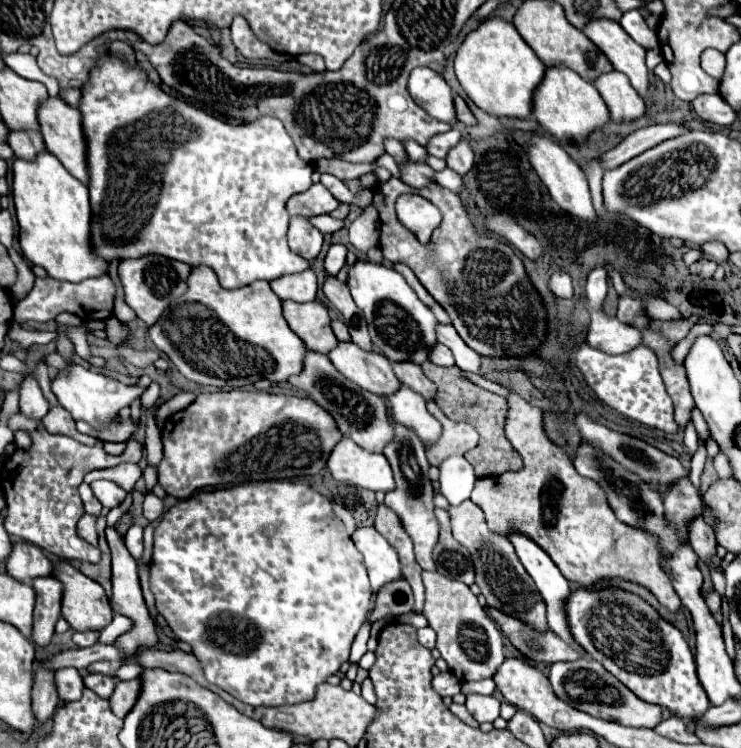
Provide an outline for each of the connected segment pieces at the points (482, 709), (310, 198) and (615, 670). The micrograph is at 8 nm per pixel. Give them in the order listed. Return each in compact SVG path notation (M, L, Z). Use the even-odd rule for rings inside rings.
M466 694L466 708L480 724L482 722L494 722L500 714L500 700L496 700L494 696Z
M320 182L312 184L304 194L296 194L286 202L286 210L290 216L304 216L304 218L328 214L336 210L336 206L340 206L340 202Z
M596 586L594 590L580 588L572 592L572 596L568 598L568 624L576 642L610 674L614 674L620 682L624 682L624 686L628 686L638 698L644 698L644 702L664 706L682 720L700 718L704 710L708 710L710 702L702 684L698 682L694 654L690 652L684 636L680 634L678 628L662 620L656 614L656 610L642 598L622 592L618 588L600 588L600 586Z

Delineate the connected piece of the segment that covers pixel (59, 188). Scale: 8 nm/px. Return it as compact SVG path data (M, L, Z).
M50 152L40 154L34 162L14 158L14 206L20 226L20 248L26 260L42 266L50 278L66 282L82 282L86 278L104 276L110 270L110 262L96 254L90 236L90 198L88 188L68 174L56 156Z

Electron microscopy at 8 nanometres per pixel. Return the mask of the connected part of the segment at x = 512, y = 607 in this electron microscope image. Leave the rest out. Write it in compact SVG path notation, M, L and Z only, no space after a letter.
M464 500L460 506L450 506L448 514L452 520L454 538L462 546L466 546L472 554L472 562L476 568L476 584L480 586L488 606L502 610L512 618L518 618L526 626L532 626L536 632L548 632L544 600L540 598L540 592L536 590L536 584L532 582L532 578L528 578L528 572L524 570L524 566L520 566L520 558L516 558L516 550L512 542L488 530L484 512L472 500Z

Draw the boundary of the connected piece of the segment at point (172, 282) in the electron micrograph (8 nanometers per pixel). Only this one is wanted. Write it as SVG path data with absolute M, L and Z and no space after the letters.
M154 254L144 256L144 258L136 258L136 260L128 258L118 264L118 276L124 286L126 302L138 314L138 318L144 320L148 326L156 324L160 320L160 314L172 302L176 302L176 298L186 294L186 280L188 280L190 270L192 270L192 266L188 266L184 262L170 260L164 256L154 256Z

